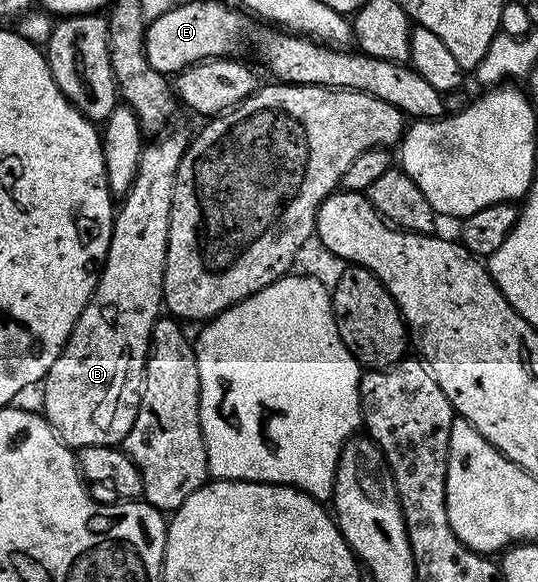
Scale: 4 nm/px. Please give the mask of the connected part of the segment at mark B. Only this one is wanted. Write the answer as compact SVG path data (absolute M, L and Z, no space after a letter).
M173 130L144 145L137 176L130 192L122 199L123 206L121 202L115 216L109 252L106 262L103 263L99 282L87 302L87 307L81 312L73 332L68 336L67 343L63 345L63 351L59 353L57 360L53 360L53 368L49 368L41 383L42 413L60 439L72 448L119 446L129 428L133 428L139 411L139 397L143 394L147 373L147 351L151 348L151 329L155 319L160 317L163 306L163 273L177 168L189 145L188 135Z

